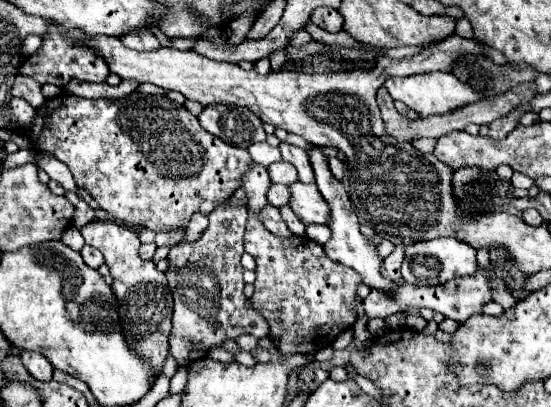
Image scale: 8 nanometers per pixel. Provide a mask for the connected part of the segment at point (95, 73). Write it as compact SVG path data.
M48 34L48 36L44 36L42 48L36 54L24 58L24 62L20 66L20 72L26 74L26 76L36 78L40 84L54 84L54 86L60 86L60 88L64 88L70 80L104 82L106 76L110 74L106 62L96 52L92 52L90 48L70 46L60 34Z

